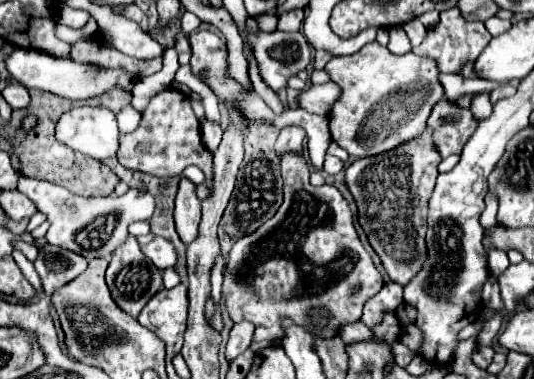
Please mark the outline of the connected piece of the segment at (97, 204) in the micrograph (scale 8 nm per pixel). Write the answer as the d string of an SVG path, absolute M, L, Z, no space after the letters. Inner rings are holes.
M19 177L19 191L23 191L41 213L47 215L49 231L45 235L47 243L69 249L73 253L79 253L87 259L93 257L109 257L117 247L121 247L129 235L127 227L135 221L147 221L153 215L155 201L149 193L141 193L135 189L129 189L123 197L77 197L69 193L67 189L41 181L31 177Z

